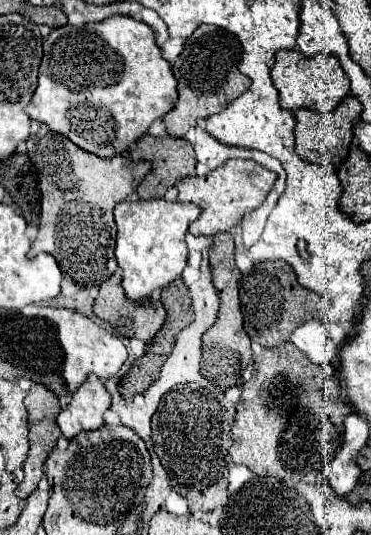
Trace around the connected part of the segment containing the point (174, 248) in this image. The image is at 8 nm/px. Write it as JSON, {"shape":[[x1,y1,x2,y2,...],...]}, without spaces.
{"shape":[[165,199,149,201,123,201,115,207,117,247,115,257,123,271,125,295,135,301,147,301,155,291,165,289,171,281,179,279,187,265,185,233,199,217,201,209,193,203,169,203]]}

